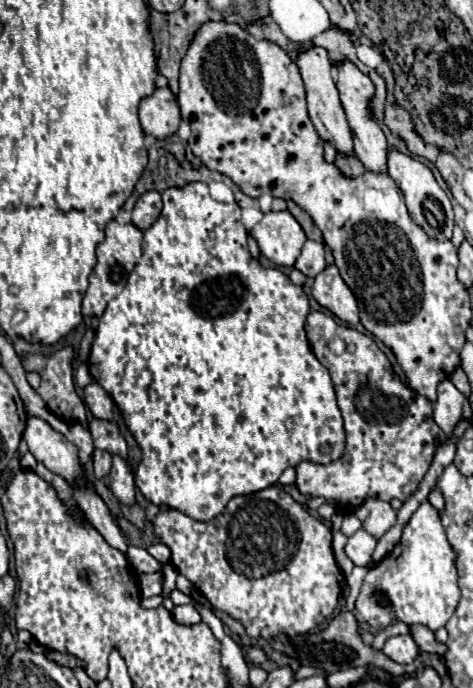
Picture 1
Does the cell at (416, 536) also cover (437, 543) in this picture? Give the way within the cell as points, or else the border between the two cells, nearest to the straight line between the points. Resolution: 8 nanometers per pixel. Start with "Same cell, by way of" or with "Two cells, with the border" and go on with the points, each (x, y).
Same cell, by way of (426, 541)

